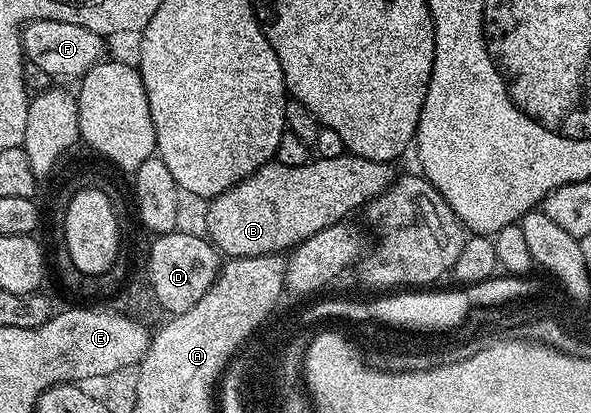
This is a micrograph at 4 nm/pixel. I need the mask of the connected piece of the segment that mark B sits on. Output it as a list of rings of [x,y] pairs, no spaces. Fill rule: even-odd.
[[[344,154],[337,158],[311,158],[301,166],[285,166],[278,162],[263,164],[252,176],[234,184],[210,201],[207,208],[207,232],[212,244],[224,257],[269,256],[283,254],[305,238],[329,226],[346,221],[350,212],[362,209],[387,191],[397,179],[388,162],[373,162],[369,158]]]

